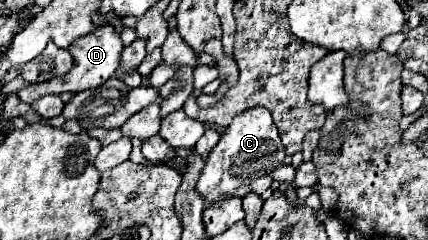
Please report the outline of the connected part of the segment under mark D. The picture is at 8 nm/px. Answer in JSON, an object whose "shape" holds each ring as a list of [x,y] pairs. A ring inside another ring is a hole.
{"shape":[[[100,26],[96,28],[94,32],[78,38],[76,42],[72,42],[72,46],[68,48],[68,52],[72,54],[74,58],[74,68],[62,76],[62,78],[52,78],[50,82],[42,82],[42,84],[26,84],[24,88],[20,88],[16,92],[16,96],[26,102],[26,104],[32,104],[36,98],[40,96],[46,96],[46,94],[60,94],[60,92],[82,92],[82,90],[94,90],[98,88],[100,84],[104,84],[118,68],[118,60],[120,60],[120,54],[122,54],[122,40],[120,40],[120,34],[116,32],[114,26]]]}

